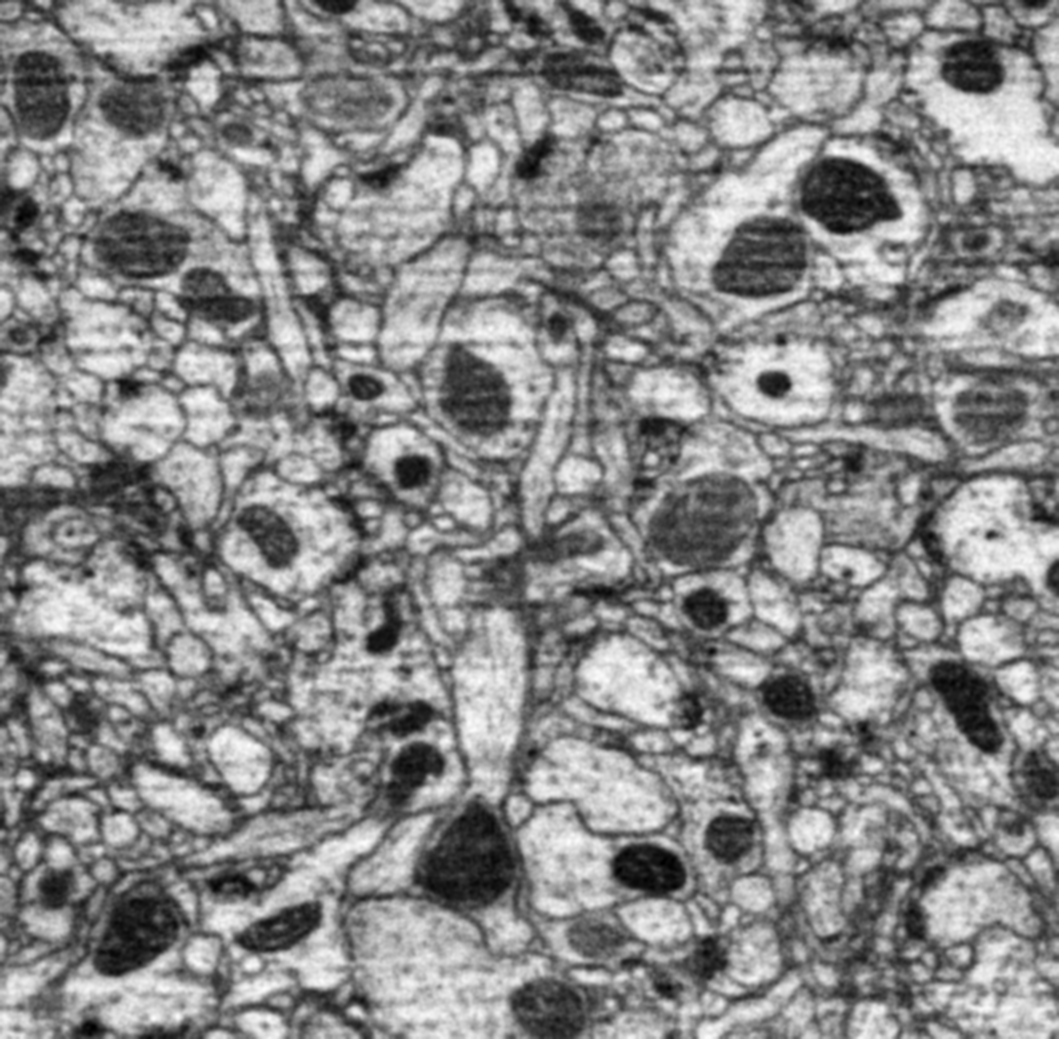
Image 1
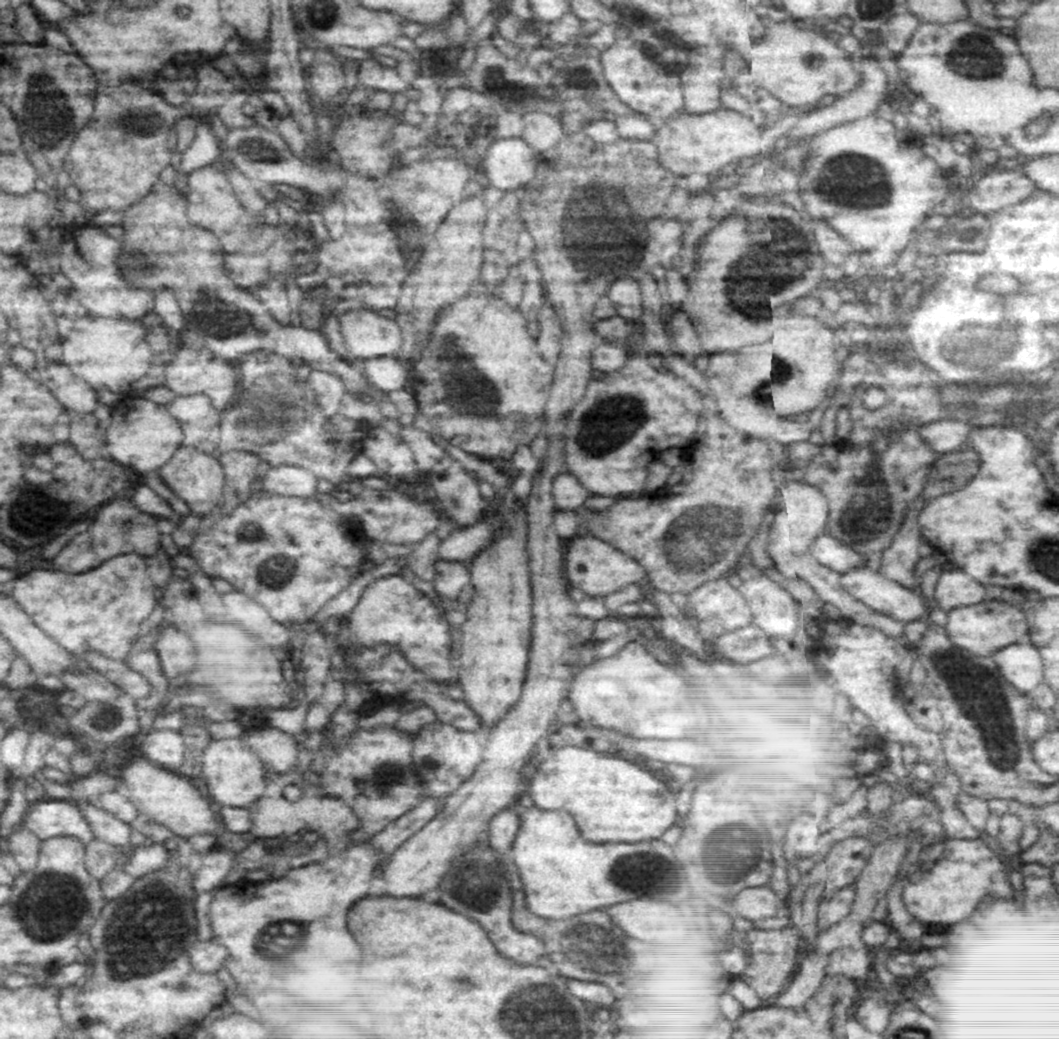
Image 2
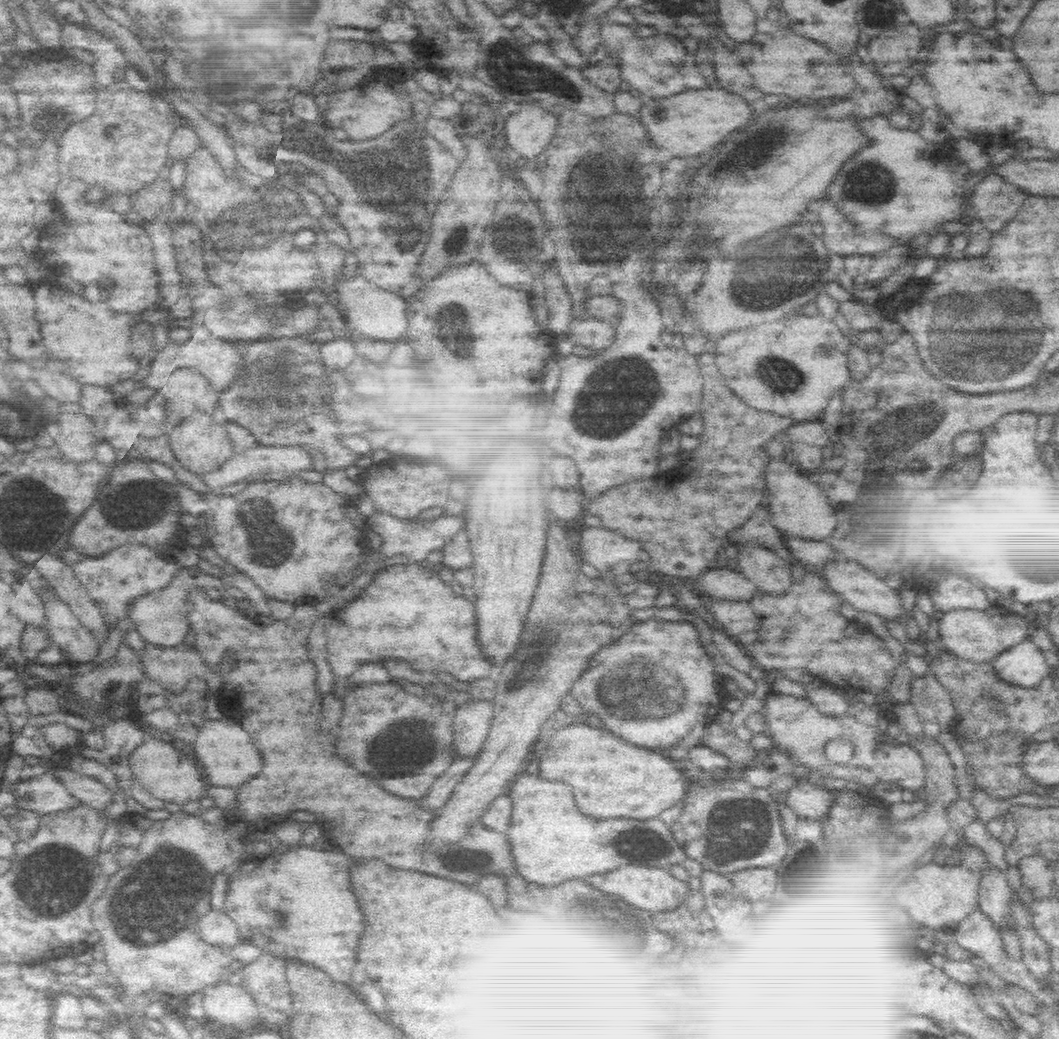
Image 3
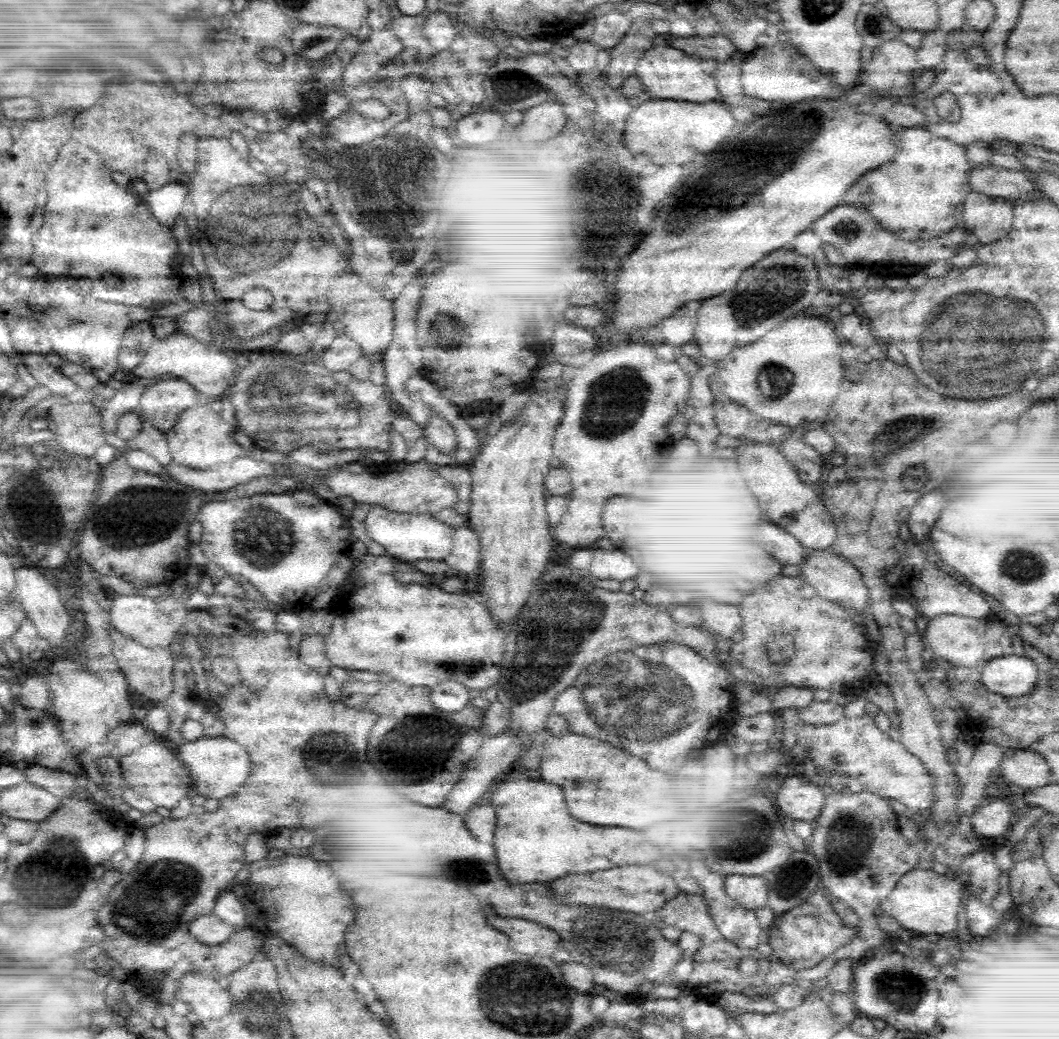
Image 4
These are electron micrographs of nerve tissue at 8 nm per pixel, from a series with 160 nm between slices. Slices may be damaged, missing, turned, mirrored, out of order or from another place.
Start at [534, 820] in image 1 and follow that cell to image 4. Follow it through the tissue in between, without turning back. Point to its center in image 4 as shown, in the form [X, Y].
[535, 839]

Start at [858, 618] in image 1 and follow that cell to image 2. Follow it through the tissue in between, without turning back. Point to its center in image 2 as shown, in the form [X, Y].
[899, 561]

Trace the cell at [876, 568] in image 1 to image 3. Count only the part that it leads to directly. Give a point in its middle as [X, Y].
[811, 553]

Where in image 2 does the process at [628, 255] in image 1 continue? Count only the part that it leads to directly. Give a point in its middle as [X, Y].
[623, 423]

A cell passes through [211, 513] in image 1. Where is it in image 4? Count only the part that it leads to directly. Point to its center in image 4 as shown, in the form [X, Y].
[202, 439]

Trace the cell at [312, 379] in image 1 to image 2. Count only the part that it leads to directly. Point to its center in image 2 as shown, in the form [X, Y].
[330, 390]

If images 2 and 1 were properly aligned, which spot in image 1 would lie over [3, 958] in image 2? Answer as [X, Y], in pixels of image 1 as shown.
[2, 945]

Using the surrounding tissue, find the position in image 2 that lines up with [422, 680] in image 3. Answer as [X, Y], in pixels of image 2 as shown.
[419, 702]

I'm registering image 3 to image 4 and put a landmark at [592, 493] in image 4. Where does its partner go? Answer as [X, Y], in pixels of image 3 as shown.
[596, 484]

